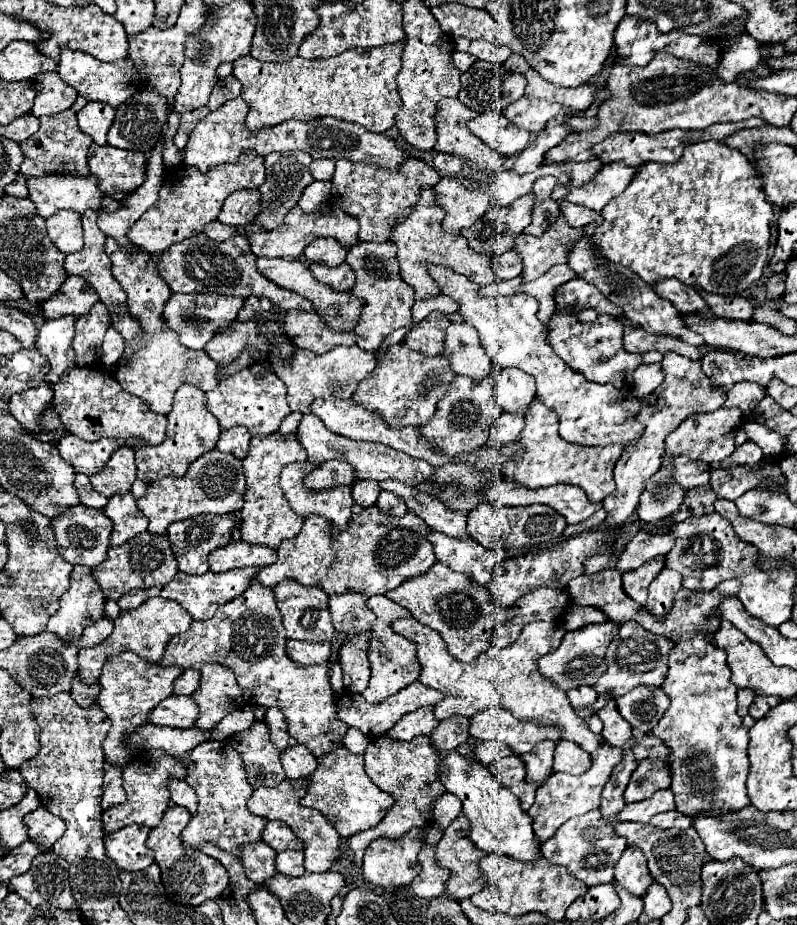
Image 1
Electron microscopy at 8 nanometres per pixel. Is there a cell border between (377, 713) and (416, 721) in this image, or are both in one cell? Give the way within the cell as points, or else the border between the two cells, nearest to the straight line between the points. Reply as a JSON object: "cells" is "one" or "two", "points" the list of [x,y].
{"cells":"two","points":[[386,735],[403,716],[422,707],[430,705],[434,707]]}

